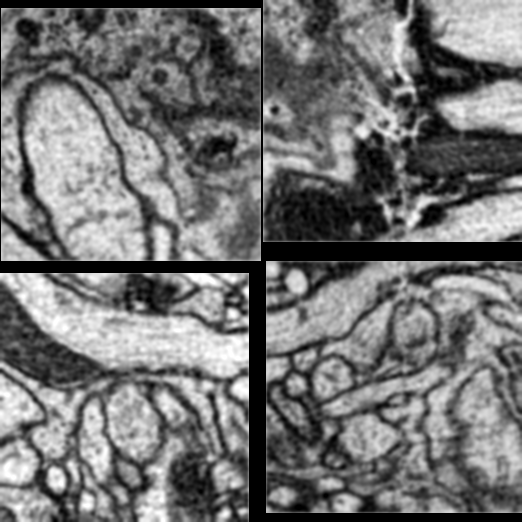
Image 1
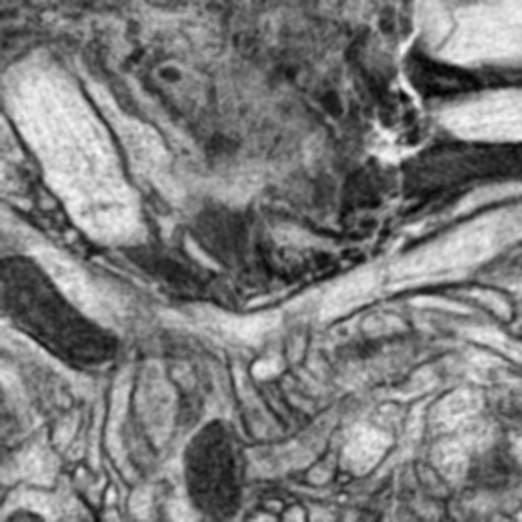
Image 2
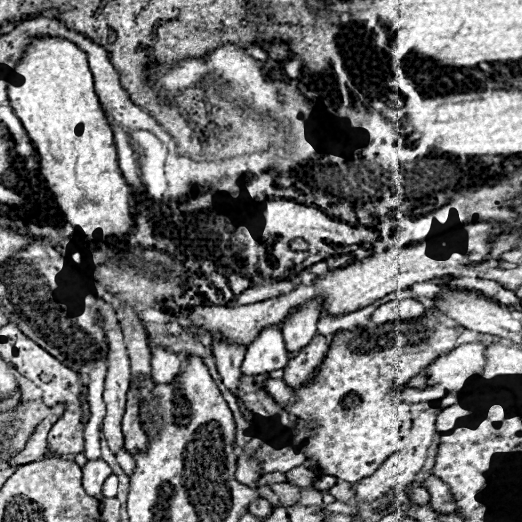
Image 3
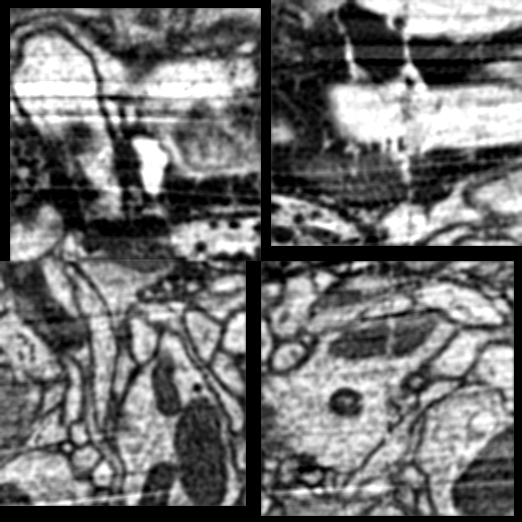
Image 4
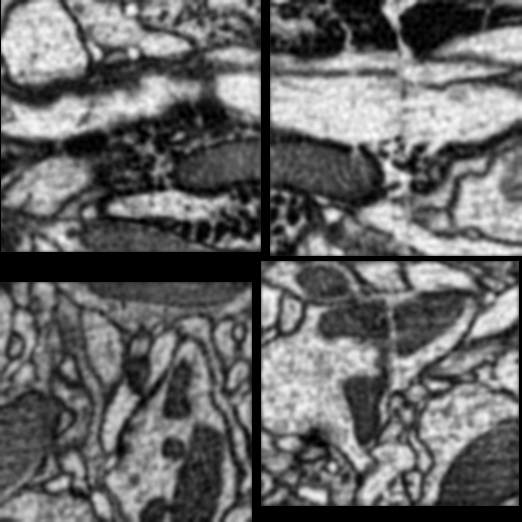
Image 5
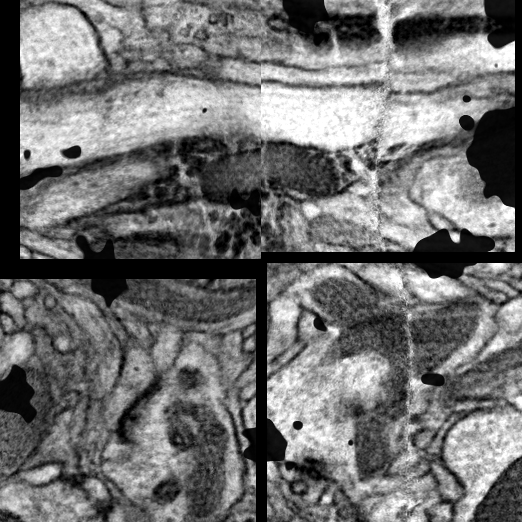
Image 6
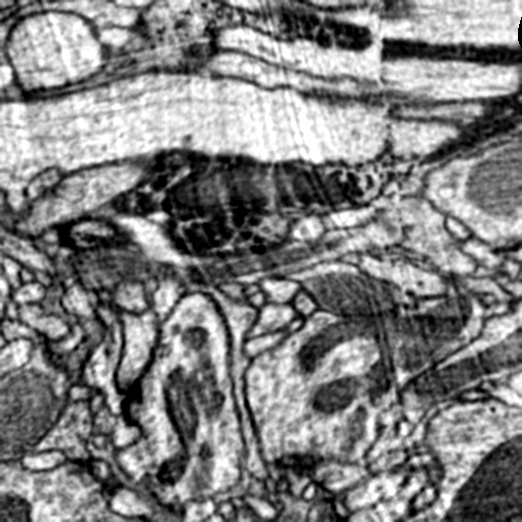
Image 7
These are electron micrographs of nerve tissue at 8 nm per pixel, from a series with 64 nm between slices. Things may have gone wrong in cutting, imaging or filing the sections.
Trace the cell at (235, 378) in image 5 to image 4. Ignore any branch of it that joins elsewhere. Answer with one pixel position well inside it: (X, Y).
(225, 369)

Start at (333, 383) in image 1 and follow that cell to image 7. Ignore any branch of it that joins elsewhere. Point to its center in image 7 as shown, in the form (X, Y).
(304, 303)

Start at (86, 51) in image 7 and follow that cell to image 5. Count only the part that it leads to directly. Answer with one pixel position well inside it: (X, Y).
(43, 47)

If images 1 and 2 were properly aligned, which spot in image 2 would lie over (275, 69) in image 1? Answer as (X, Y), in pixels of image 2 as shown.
(287, 93)

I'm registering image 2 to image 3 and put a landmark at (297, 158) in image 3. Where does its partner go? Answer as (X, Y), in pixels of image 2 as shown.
(291, 170)

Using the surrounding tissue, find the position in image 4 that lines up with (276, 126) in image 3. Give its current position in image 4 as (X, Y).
(284, 115)

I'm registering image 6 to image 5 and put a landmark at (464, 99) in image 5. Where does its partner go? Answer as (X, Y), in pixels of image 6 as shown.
(450, 103)

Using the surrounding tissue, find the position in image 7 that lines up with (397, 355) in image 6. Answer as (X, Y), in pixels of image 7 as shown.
(387, 346)

